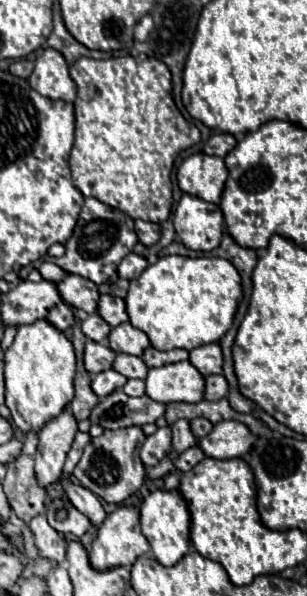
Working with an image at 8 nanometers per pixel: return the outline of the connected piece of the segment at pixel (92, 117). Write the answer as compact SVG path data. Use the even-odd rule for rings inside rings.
M126 54L108 60L81 57L70 64L70 78L76 82L78 94L74 100L76 140L70 152L70 170L74 186L84 198L96 198L102 204L122 210L132 220L164 222L170 216L172 206L172 182L170 172L174 158L188 146L200 140L200 132L190 124L172 100L170 70L156 58L136 60Z

